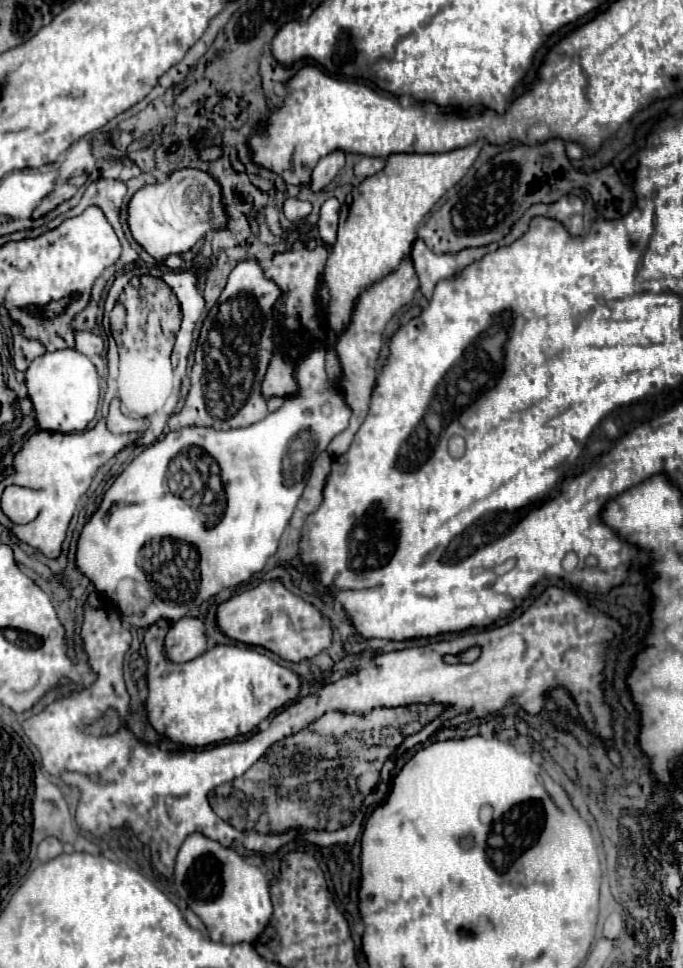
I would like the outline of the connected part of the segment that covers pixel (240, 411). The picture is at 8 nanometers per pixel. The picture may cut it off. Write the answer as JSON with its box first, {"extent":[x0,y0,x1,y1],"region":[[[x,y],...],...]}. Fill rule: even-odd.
{"extent":[170,258,282,430],"region":[[[248,258],[236,264],[236,268],[230,272],[226,288],[222,290],[214,308],[208,312],[200,330],[196,360],[192,366],[192,386],[184,408],[170,418],[170,430],[180,430],[186,426],[210,426],[214,430],[232,430],[250,426],[268,416],[268,404],[262,396],[262,380],[266,376],[274,352],[278,352],[278,344],[274,338],[280,330],[276,326],[274,306],[280,296],[282,290],[272,278],[266,278],[264,268],[256,258]]]}

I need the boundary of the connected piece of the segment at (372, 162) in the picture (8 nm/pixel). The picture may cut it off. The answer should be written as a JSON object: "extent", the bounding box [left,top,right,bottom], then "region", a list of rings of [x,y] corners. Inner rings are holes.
{"extent":[354,156,386,180],"region":[[[360,156],[358,162],[354,164],[354,174],[364,180],[376,172],[380,172],[382,168],[386,166],[386,160],[384,158],[372,158],[372,156]]]}

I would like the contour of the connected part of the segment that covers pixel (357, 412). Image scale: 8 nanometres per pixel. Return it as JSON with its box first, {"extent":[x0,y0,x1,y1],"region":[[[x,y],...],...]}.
{"extent":[328,260,418,456],"region":[[[402,260],[398,270],[394,270],[392,274],[388,274],[386,278],[382,278],[380,282],[376,282],[374,286],[370,286],[356,302],[354,306],[354,314],[352,314],[352,322],[350,326],[338,336],[336,342],[336,352],[344,370],[344,376],[340,378],[338,386],[340,392],[346,398],[346,404],[352,408],[352,420],[348,424],[348,428],[338,434],[330,446],[328,446],[328,454],[332,456],[340,456],[348,450],[356,430],[360,428],[360,424],[364,422],[366,414],[368,414],[368,404],[370,404],[370,392],[372,392],[372,384],[374,384],[374,368],[376,368],[376,358],[378,352],[382,348],[382,332],[386,328],[386,324],[390,322],[390,318],[404,306],[408,304],[414,294],[418,290],[418,278],[416,272],[410,264],[410,260]]]}

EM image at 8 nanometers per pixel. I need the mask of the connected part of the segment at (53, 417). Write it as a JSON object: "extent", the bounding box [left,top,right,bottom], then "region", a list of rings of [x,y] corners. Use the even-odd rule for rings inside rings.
{"extent":[26,350,100,432],"region":[[[78,350],[44,352],[26,370],[26,386],[36,410],[36,420],[42,430],[50,432],[82,432],[96,416],[100,382],[96,366]]]}

